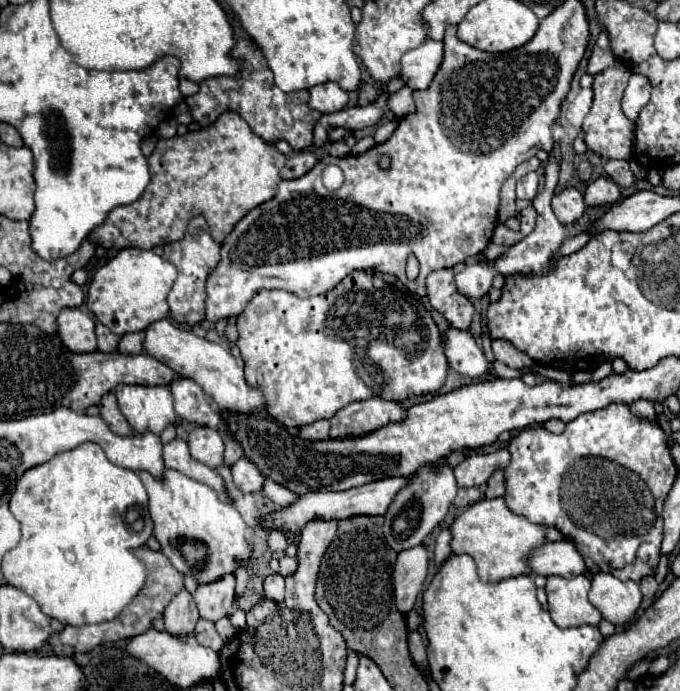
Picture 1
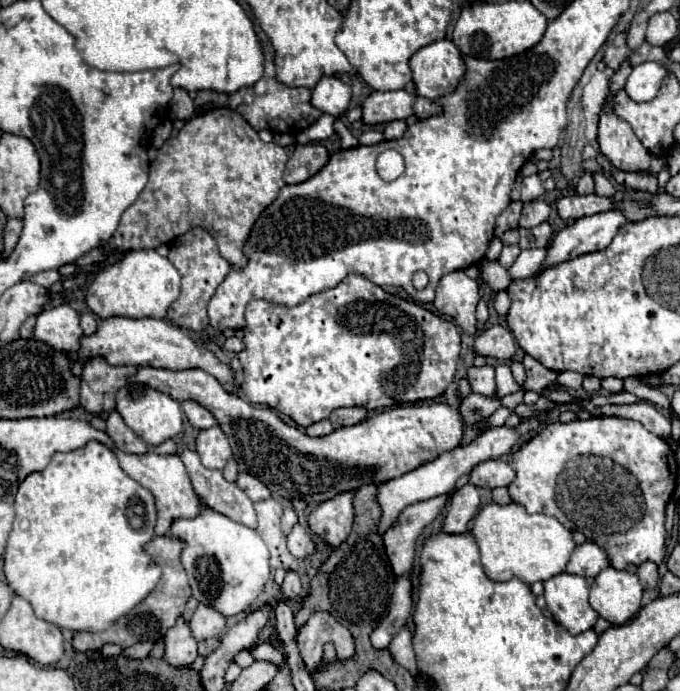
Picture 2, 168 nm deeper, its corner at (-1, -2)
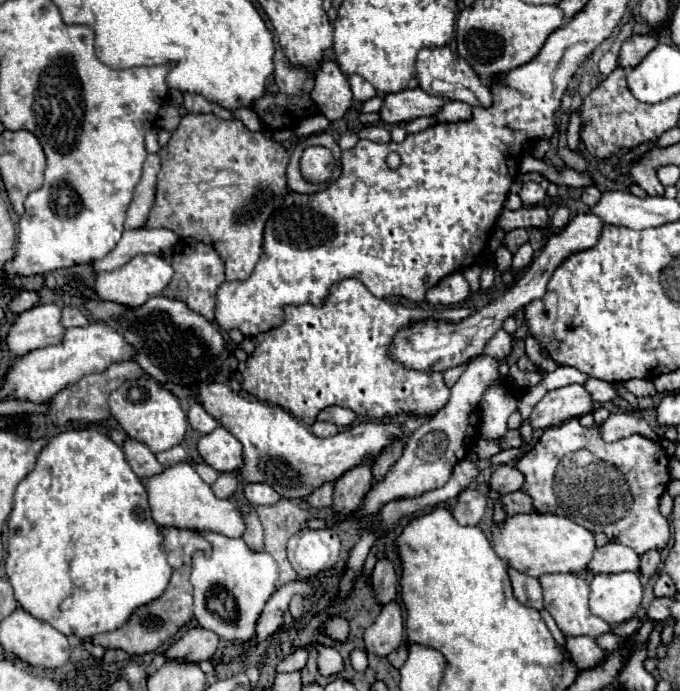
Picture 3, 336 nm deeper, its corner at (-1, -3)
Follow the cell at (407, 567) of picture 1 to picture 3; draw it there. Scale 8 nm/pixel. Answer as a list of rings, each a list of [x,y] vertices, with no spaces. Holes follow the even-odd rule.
[[[390,602],[382,608],[376,622],[366,628],[364,642],[366,650],[374,652],[376,656],[388,656],[394,652],[404,640],[404,618],[402,610],[396,602]]]

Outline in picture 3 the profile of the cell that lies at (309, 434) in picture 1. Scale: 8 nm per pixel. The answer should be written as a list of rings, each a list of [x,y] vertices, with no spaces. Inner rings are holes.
[[[314,422],[312,432],[316,436],[334,436],[334,434],[340,432],[340,428],[336,424],[332,424],[332,422]]]

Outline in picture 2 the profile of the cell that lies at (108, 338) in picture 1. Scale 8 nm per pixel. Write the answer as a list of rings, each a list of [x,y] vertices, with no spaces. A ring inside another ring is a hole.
[[[82,313],[82,331],[84,335],[92,335],[98,329],[98,319],[92,313]]]

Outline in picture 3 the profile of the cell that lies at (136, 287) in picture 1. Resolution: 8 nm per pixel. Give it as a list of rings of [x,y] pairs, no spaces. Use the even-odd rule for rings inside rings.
[[[134,256],[130,262],[126,262],[122,268],[116,268],[112,272],[98,272],[96,278],[96,292],[102,296],[102,300],[114,300],[126,306],[138,306],[144,304],[148,298],[162,294],[166,284],[172,280],[174,270],[170,264],[166,264],[160,256]]]

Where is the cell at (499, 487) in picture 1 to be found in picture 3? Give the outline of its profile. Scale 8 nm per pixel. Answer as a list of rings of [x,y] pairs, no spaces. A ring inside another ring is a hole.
[[[522,490],[502,496],[502,502],[506,504],[506,512],[508,512],[508,516],[530,514],[530,512],[534,510],[534,506],[532,506],[532,498],[530,498],[528,494],[524,494]]]

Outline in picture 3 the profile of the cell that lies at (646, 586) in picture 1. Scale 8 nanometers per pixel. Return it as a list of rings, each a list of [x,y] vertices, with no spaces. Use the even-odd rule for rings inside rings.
[[[648,550],[642,554],[642,564],[640,564],[640,572],[644,576],[652,576],[654,570],[660,564],[660,550]]]

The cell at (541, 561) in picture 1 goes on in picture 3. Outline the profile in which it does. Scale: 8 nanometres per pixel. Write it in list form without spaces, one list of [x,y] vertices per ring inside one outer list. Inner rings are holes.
[[[610,542],[594,554],[590,562],[592,572],[638,572],[640,570],[640,556],[618,542]]]

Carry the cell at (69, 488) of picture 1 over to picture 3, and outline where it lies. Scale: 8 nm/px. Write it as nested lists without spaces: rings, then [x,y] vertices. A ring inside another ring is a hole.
[[[93,426],[83,429],[68,429],[60,432],[58,436],[54,436],[38,454],[38,462],[34,466],[32,472],[28,472],[28,476],[18,484],[16,492],[14,492],[14,508],[8,520],[8,556],[6,556],[6,574],[8,580],[14,588],[14,596],[18,600],[18,604],[32,614],[34,618],[46,620],[48,624],[52,624],[58,632],[62,634],[74,634],[78,638],[92,638],[96,634],[102,632],[110,632],[120,628],[136,608],[156,600],[158,596],[164,594],[170,576],[172,576],[172,566],[166,562],[166,550],[162,550],[164,544],[164,536],[160,526],[152,520],[150,514],[150,506],[148,506],[148,496],[146,496],[146,488],[142,484],[142,480],[132,472],[132,468],[128,466],[124,452],[118,444],[114,444],[106,434],[102,434]]]

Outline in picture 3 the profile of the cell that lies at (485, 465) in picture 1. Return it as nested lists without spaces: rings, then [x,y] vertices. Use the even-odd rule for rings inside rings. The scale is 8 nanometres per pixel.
[[[512,464],[498,466],[490,478],[490,488],[494,488],[500,494],[516,492],[522,486],[524,486],[524,474],[520,470],[516,470],[516,466],[512,466]]]

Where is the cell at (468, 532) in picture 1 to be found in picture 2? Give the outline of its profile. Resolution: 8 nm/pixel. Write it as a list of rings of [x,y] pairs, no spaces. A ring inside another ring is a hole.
[[[490,503],[482,507],[472,519],[470,533],[478,543],[482,569],[492,581],[510,581],[514,577],[528,585],[546,581],[564,571],[570,553],[576,547],[572,533],[556,517],[528,515],[518,503]]]

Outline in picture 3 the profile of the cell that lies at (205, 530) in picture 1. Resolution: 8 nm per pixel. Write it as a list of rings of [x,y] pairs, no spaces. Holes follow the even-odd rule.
[[[202,532],[210,544],[212,554],[206,558],[202,552],[194,554],[194,568],[190,582],[194,586],[194,616],[202,628],[216,632],[228,642],[250,642],[256,636],[256,622],[264,604],[276,592],[278,564],[268,552],[254,554],[246,548],[242,538],[226,538],[216,532]]]

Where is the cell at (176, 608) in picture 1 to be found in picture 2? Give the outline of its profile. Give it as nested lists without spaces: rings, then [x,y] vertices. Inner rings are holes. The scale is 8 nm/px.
[[[180,615],[176,625],[166,631],[164,635],[166,639],[166,655],[164,659],[172,665],[172,667],[188,667],[196,657],[196,639],[192,635],[190,623]]]

